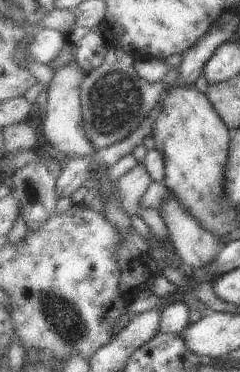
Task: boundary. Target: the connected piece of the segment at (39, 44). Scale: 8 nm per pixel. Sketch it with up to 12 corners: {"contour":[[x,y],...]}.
{"contour":[[42,29],[29,45],[31,57],[50,65],[69,46],[67,35]]}

